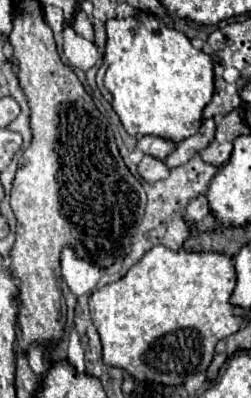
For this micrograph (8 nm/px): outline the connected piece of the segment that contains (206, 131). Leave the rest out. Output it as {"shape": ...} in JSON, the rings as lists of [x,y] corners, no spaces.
{"shape":[[[206,119],[196,135],[192,135],[188,139],[184,139],[182,143],[178,143],[176,149],[172,151],[172,155],[168,155],[168,157],[162,159],[164,165],[168,165],[168,169],[174,169],[174,167],[180,167],[180,165],[188,163],[188,159],[194,153],[198,153],[198,151],[202,151],[202,149],[206,149],[210,145],[210,141],[214,139],[214,131],[216,131],[214,121]]]}

